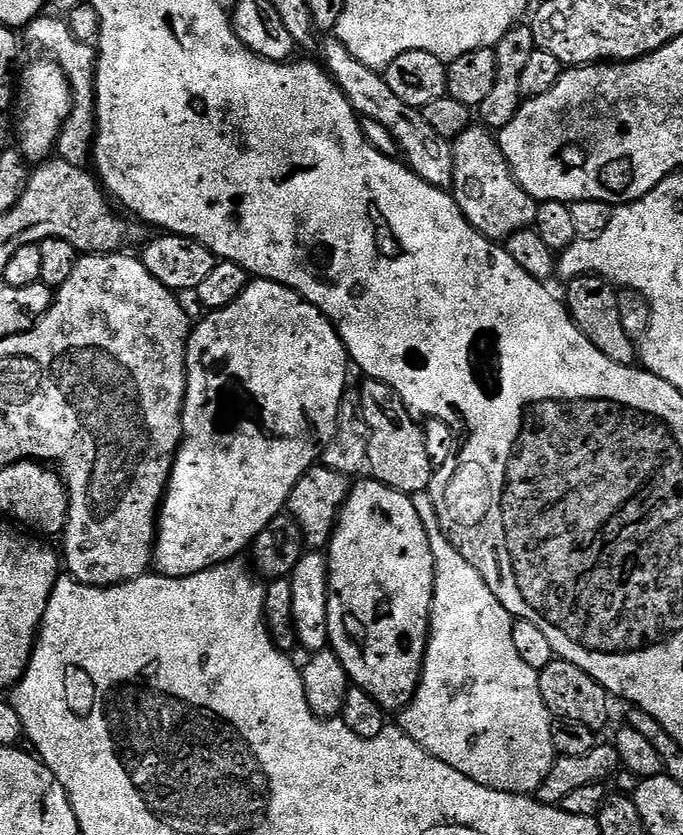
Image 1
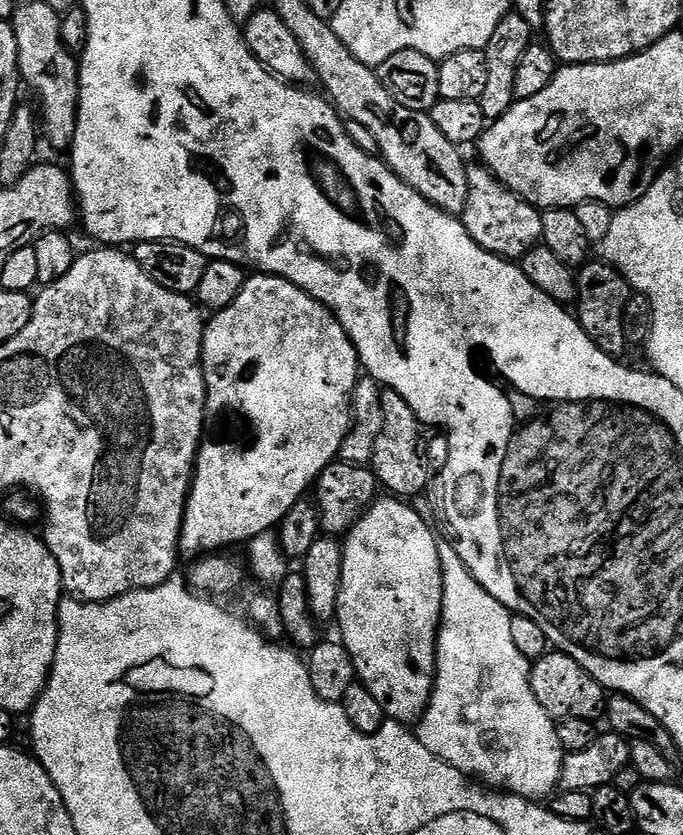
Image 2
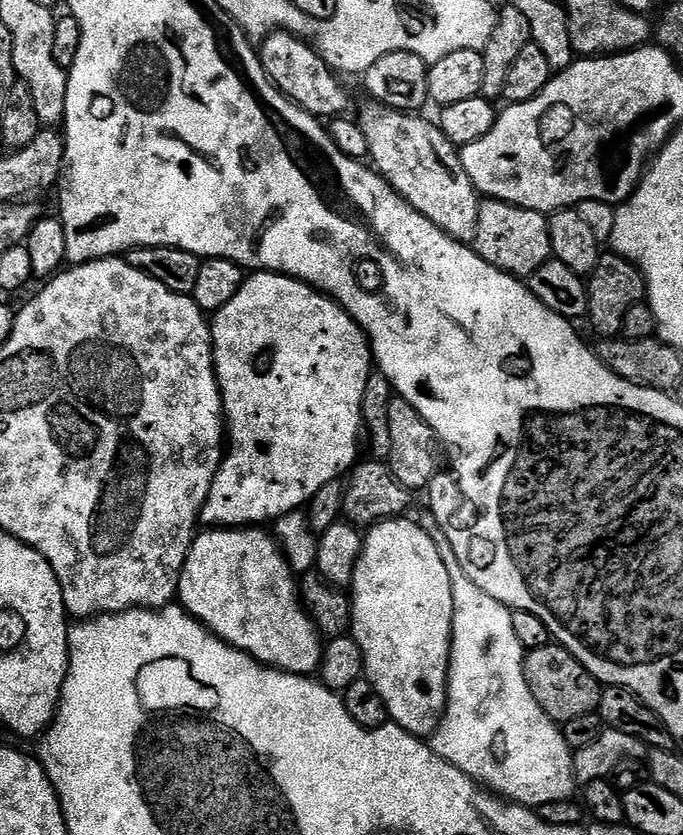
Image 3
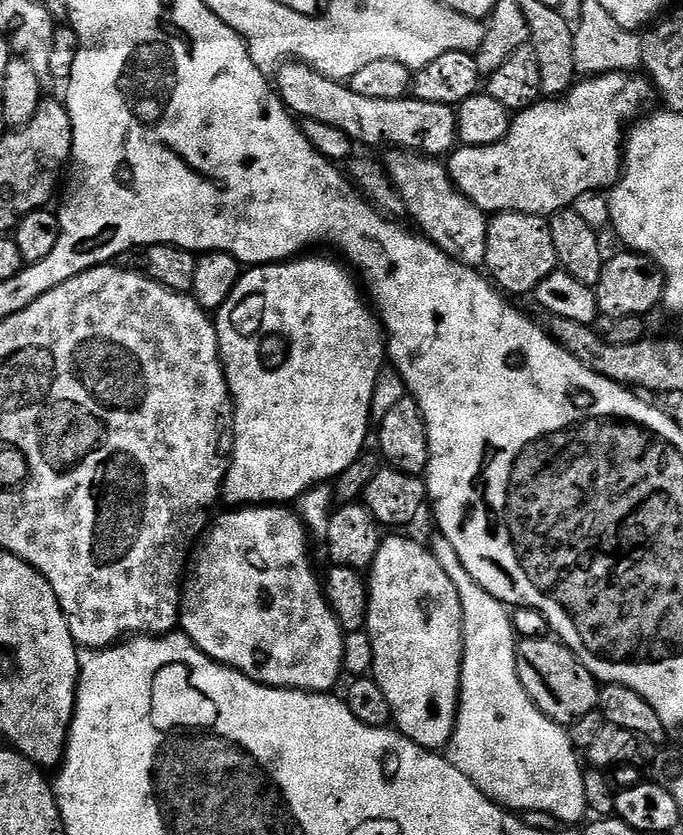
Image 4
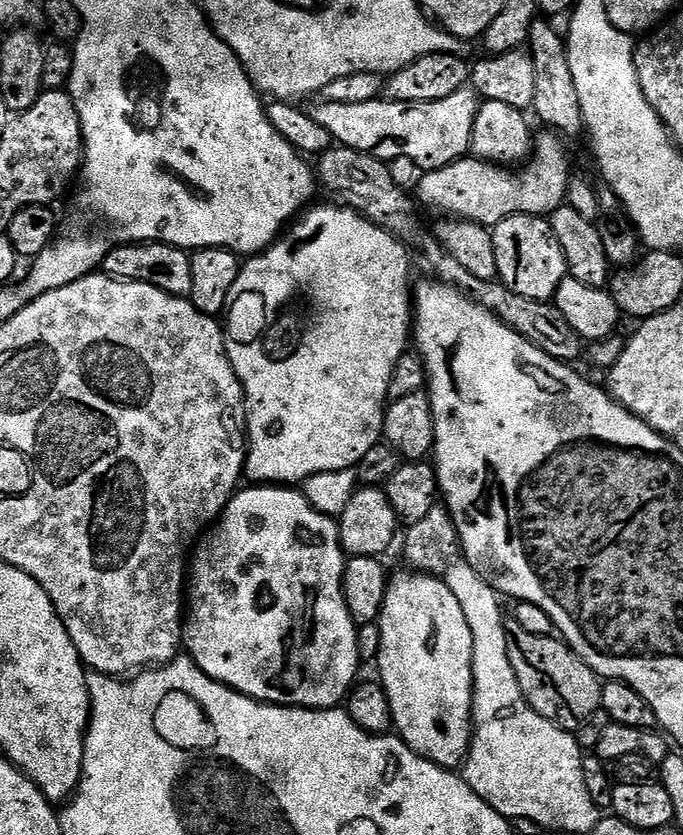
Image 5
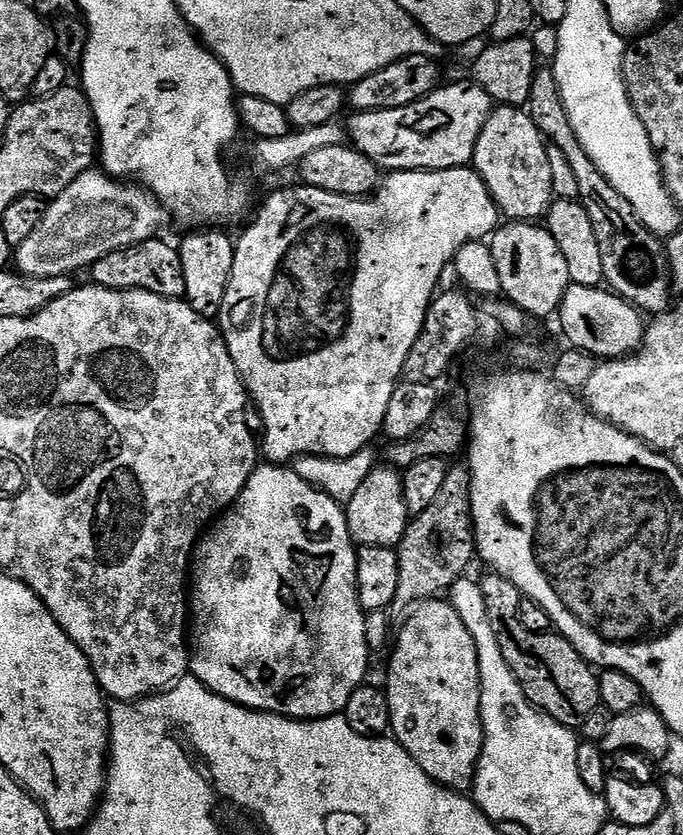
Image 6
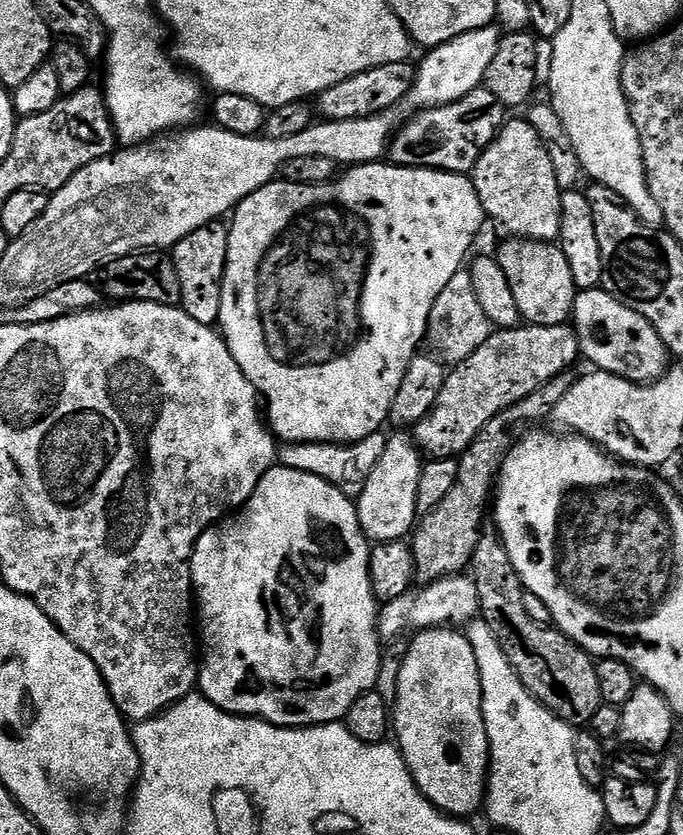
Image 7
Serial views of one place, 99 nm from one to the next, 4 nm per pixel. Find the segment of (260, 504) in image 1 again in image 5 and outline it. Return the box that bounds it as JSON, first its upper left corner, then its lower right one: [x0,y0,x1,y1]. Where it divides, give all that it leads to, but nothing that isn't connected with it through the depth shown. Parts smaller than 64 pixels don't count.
[222,204,414,486]

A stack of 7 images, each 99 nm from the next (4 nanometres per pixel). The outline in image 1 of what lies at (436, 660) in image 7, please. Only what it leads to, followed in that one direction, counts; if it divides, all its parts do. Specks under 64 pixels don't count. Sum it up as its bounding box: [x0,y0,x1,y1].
[326,478,436,714]

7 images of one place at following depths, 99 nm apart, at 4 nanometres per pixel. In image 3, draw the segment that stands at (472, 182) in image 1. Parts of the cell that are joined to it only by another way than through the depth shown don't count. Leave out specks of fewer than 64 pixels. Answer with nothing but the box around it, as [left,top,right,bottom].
[474,199,553,278]

